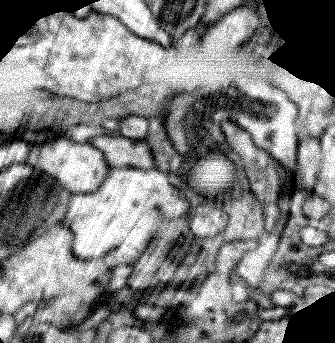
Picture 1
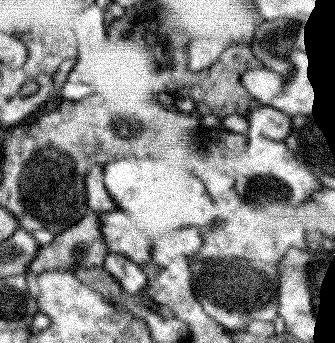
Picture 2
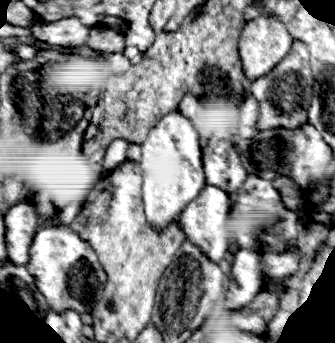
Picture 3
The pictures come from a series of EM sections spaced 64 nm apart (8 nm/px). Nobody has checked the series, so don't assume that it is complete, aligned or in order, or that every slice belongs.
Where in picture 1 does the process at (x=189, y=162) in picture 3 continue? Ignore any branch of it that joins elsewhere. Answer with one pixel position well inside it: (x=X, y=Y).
(x=136, y=204)

